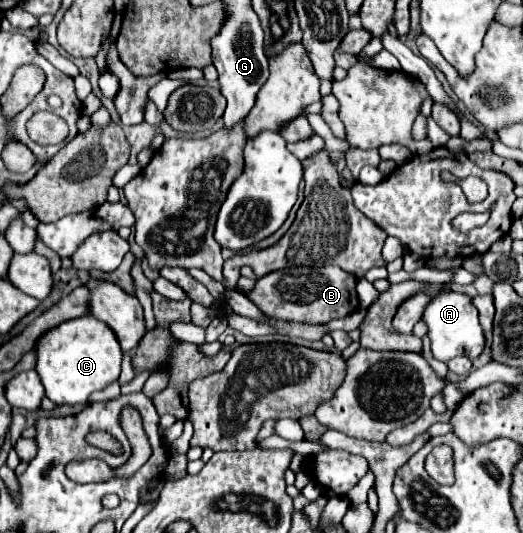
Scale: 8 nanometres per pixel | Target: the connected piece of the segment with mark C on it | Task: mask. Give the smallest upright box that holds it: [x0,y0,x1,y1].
[35,316,121,404]

